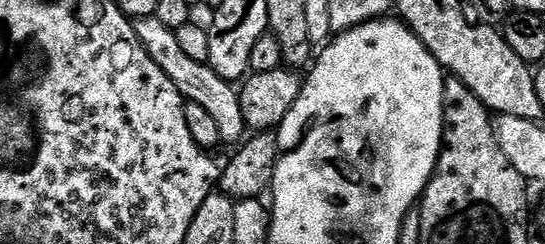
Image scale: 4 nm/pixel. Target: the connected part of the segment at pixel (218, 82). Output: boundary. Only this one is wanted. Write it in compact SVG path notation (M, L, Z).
M154 16L140 17L133 22L133 27L144 51L148 51L152 63L156 63L156 67L160 67L160 71L164 71L164 75L172 79L172 83L186 101L204 107L204 111L208 111L208 115L216 119L216 128L220 131L223 142L227 146L229 144L237 146L248 133L239 90L231 82L220 79L220 75L216 75L216 71L209 63L190 58L180 47L180 39L176 39L174 30L164 27L160 19Z

